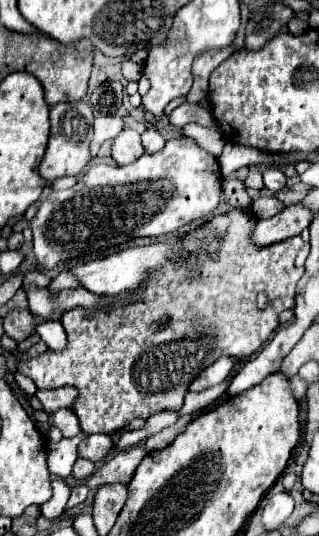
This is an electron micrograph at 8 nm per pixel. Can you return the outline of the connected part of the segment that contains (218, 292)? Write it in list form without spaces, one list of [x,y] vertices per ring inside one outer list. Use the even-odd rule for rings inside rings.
[[[233,210],[229,214],[213,216],[203,226],[195,228],[195,238],[187,246],[187,256],[175,266],[167,266],[159,278],[151,278],[143,290],[143,302],[135,306],[123,306],[123,310],[101,310],[91,316],[85,316],[83,310],[71,310],[61,318],[61,324],[67,332],[65,352],[47,350],[39,358],[17,362],[17,370],[29,376],[37,388],[77,388],[79,396],[71,410],[79,418],[81,430],[85,434],[113,434],[129,426],[131,420],[147,420],[159,410],[181,410],[183,398],[189,390],[189,384],[209,368],[217,358],[249,358],[257,352],[279,326],[279,312],[293,310],[297,282],[303,276],[303,268],[295,266],[295,256],[303,246],[301,236],[287,238],[285,242],[271,244],[267,248],[251,246],[249,232],[251,224],[257,222],[253,214],[243,210]],[[259,292],[265,292],[269,302],[265,310],[255,306]],[[161,316],[169,316],[171,322],[167,328],[155,332],[153,322]]]

